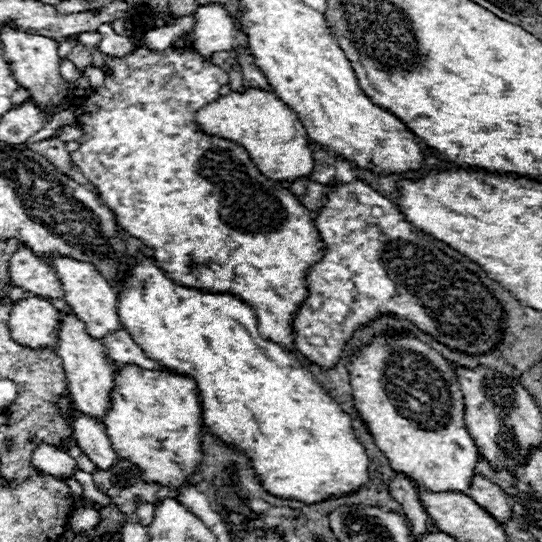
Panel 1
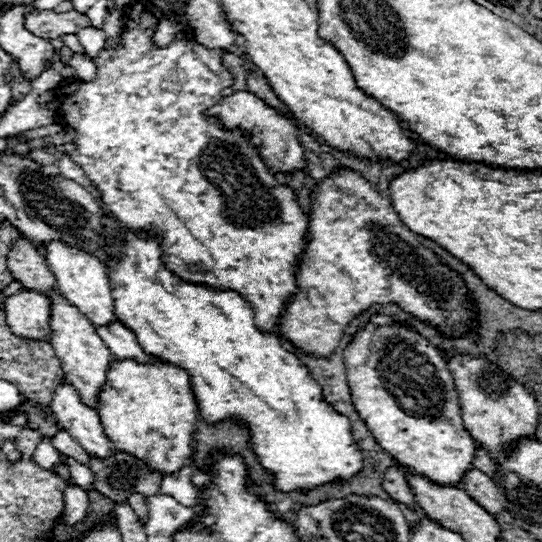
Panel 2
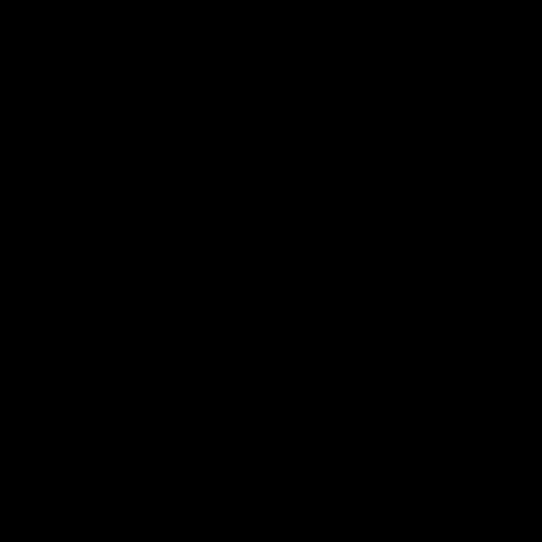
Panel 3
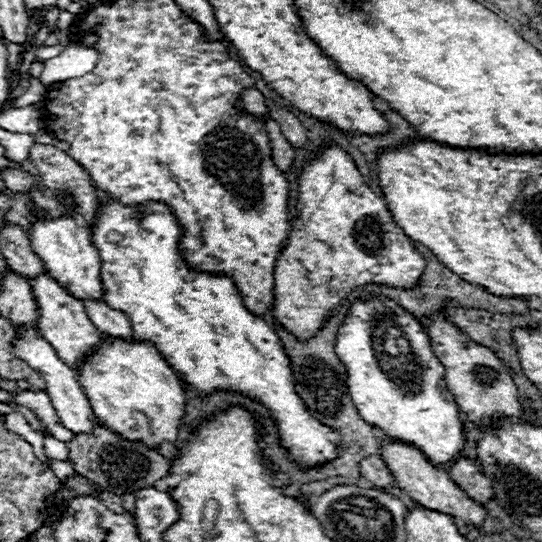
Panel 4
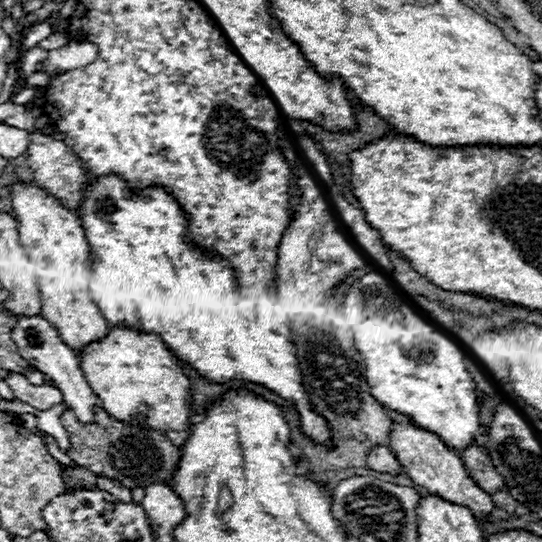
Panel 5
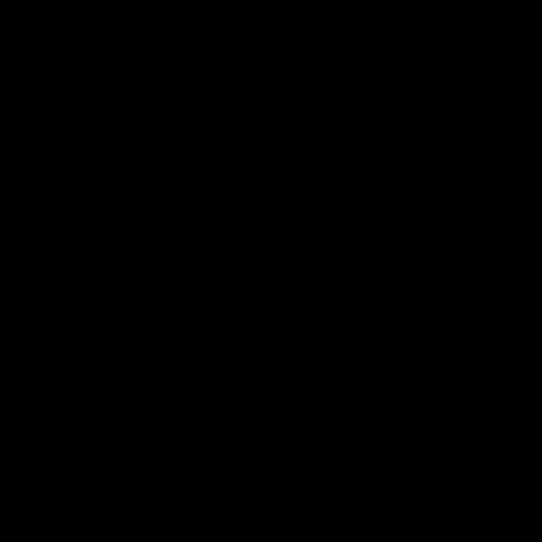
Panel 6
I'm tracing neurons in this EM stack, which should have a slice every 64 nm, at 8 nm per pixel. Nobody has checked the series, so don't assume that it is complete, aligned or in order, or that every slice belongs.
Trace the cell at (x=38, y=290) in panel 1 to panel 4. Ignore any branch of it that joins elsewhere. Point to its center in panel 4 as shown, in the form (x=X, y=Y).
(x=14, y=244)

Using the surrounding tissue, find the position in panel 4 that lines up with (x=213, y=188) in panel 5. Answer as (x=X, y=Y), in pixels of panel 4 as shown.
(x=211, y=197)

